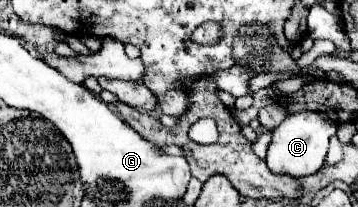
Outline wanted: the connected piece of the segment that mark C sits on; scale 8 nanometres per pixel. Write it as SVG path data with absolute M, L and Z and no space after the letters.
M304 111L296 115L286 115L286 119L272 131L272 141L268 145L266 163L270 171L274 173L286 173L290 177L304 177L316 173L326 159L328 151L328 139L336 135L338 125L332 123L326 115L320 115L318 111Z

